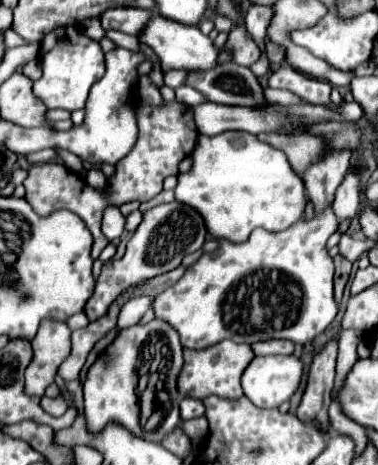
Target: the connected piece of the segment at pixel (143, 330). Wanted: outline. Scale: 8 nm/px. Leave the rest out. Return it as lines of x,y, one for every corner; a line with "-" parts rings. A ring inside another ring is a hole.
152,319
146,325
132,325
126,329
120,329
116,339
108,345
106,351
100,353
100,357
96,357
96,361
86,369
86,379
84,379
84,415
88,421
88,427
92,431
100,431
106,423
116,421
120,425
124,425
128,431
132,431
136,437
160,443
162,437
166,433
170,433
170,429
174,429
174,425
180,421
180,411
178,411
178,403
180,403
180,393
178,393
178,373
182,367
182,345
180,345
180,337
178,333
160,319
-
144,345
156,345
156,351
160,351
160,359
166,361
164,363
164,393
166,393
166,401
160,405
162,409
162,421
154,431
146,431
142,427
140,421
140,399
138,399
138,375
136,375
136,365
140,349

